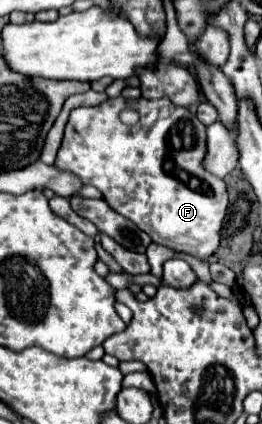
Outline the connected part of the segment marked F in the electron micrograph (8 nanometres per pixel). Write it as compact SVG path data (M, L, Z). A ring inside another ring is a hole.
M124 97L106 99L96 107L78 107L70 113L70 119L64 129L62 147L56 157L56 167L76 173L84 185L94 185L102 191L104 201L120 215L134 221L142 231L150 235L154 243L170 247L174 251L184 251L196 257L210 257L220 245L220 229L226 217L228 193L226 183L214 175L208 175L202 167L206 155L206 127L184 107L172 105L168 99L150 101L136 99L128 101ZM124 109L138 111L140 119L134 125L128 125L120 119ZM196 177L198 187L190 185L190 179Z

